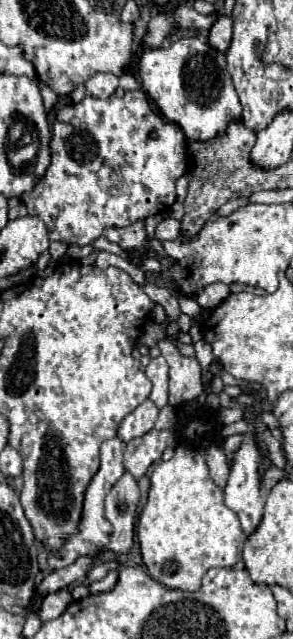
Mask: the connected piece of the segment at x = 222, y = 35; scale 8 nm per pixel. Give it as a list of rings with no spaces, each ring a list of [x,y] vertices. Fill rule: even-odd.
[[[219,16],[209,32],[209,44],[221,52],[225,52],[231,44],[231,18]]]

